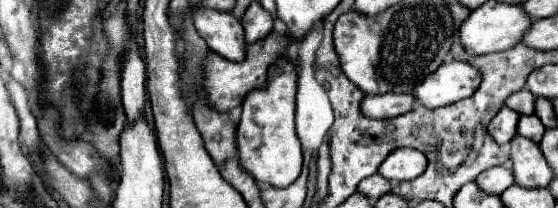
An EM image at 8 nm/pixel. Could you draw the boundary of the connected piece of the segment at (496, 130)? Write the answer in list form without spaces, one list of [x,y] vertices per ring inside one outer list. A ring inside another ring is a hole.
[[[502,106],[502,110],[492,118],[488,132],[490,136],[498,142],[498,144],[508,144],[518,130],[518,114],[506,106]]]

